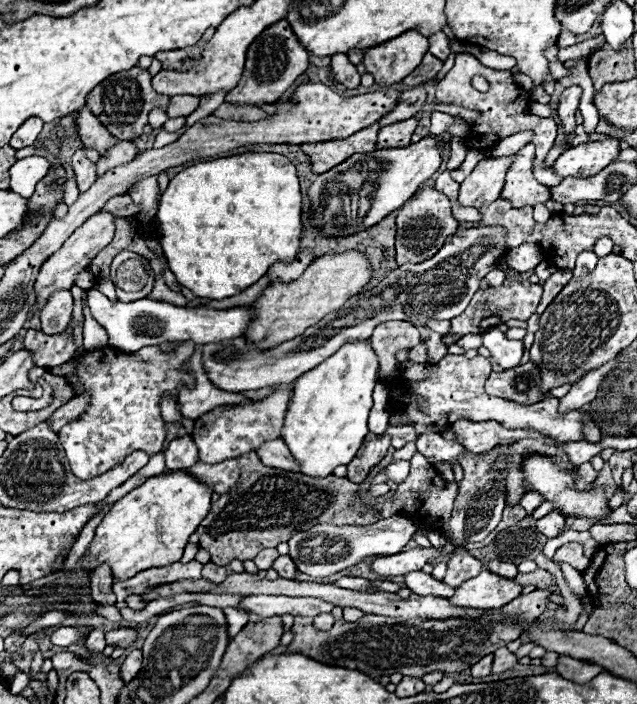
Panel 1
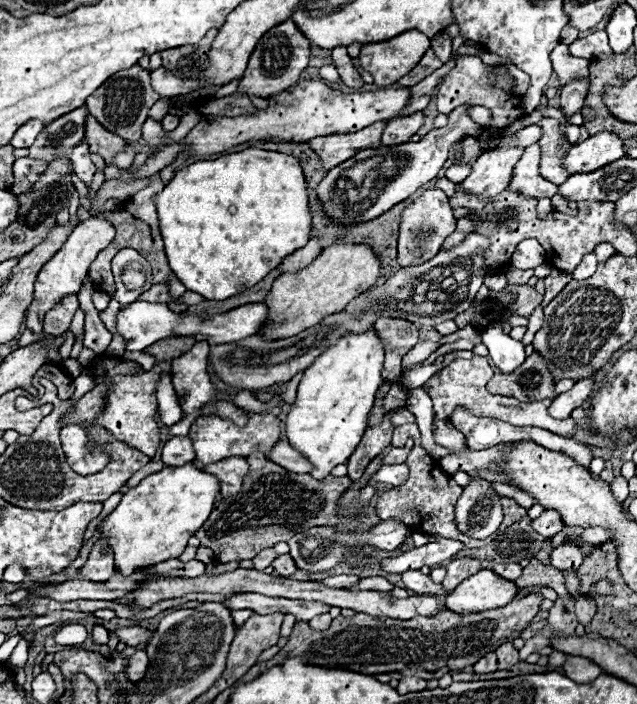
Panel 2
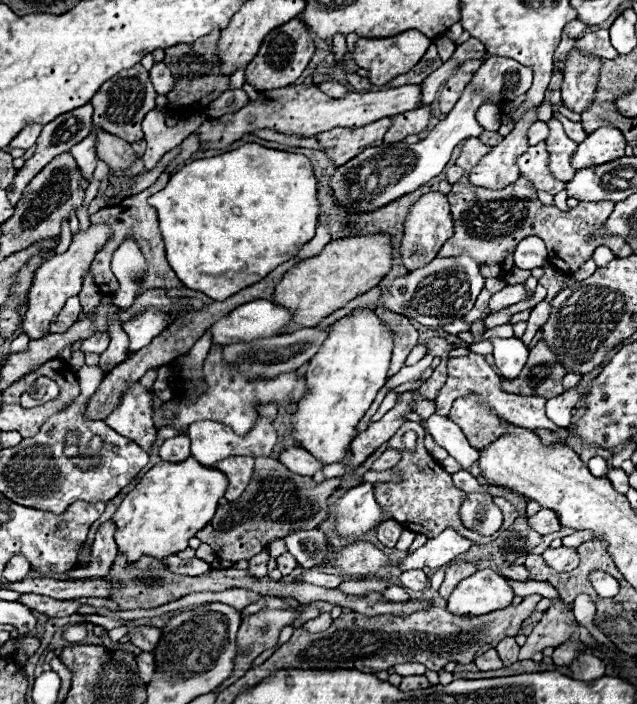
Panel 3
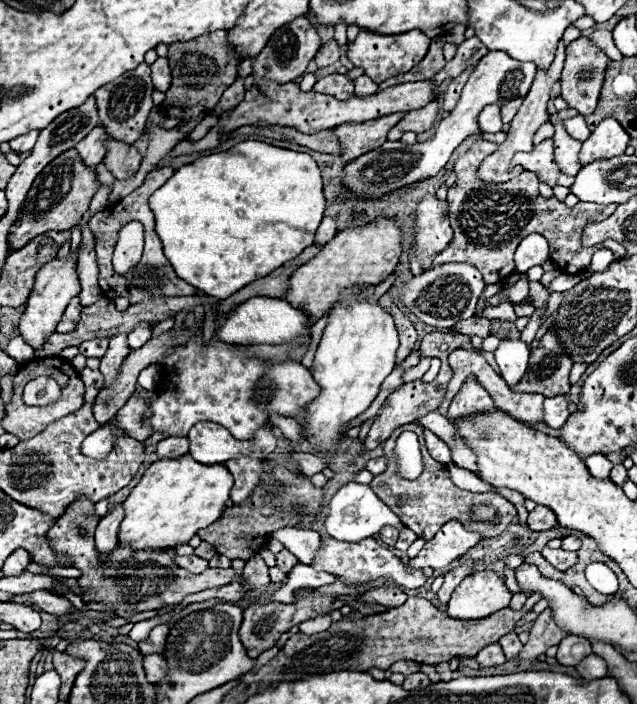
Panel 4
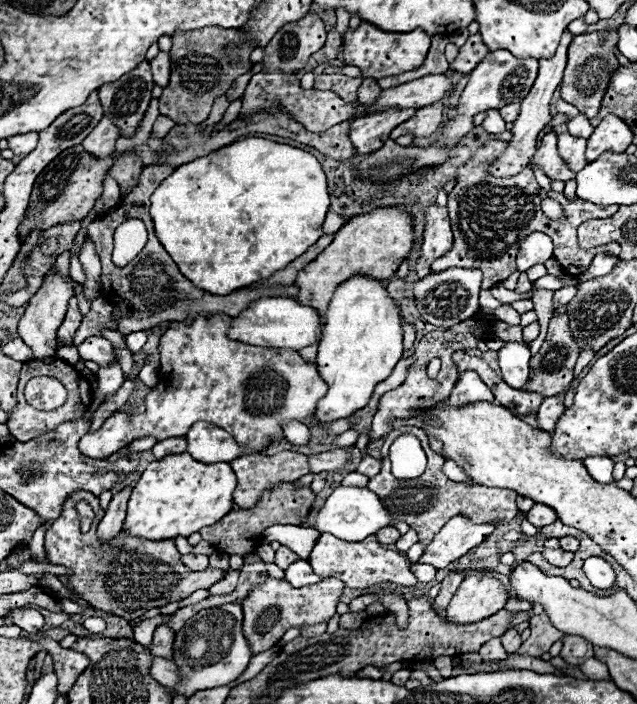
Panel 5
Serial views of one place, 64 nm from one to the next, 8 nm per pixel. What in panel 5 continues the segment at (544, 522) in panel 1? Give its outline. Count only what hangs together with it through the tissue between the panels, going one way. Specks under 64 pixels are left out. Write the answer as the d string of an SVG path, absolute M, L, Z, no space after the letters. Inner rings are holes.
M534 504L532 510L526 512L526 520L530 524L534 524L536 528L540 526L546 526L546 524L552 524L558 520L558 516L554 514L554 510L550 510L550 506L542 506L542 504Z

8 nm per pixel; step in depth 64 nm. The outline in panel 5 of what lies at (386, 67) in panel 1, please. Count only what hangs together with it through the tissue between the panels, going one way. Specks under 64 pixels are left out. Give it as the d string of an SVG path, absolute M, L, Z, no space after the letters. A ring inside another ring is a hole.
M360 22L356 30L346 30L342 36L344 46L344 64L360 68L364 78L384 78L384 76L396 76L410 72L426 60L426 54L430 50L430 36L416 28L412 32L384 32L378 26L370 22Z

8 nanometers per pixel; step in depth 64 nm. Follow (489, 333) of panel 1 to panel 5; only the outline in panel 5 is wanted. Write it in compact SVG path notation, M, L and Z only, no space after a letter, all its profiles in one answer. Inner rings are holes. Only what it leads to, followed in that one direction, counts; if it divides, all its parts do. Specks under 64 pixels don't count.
M504 344L498 350L502 378L508 386L522 390L530 380L530 348L524 344Z

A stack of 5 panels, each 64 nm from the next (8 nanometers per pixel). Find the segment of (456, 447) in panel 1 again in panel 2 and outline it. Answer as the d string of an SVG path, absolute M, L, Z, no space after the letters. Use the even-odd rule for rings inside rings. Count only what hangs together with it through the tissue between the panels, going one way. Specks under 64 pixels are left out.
M414 388L408 392L406 408L416 416L416 424L420 426L420 432L422 432L422 446L428 450L428 454L434 460L448 456L448 450L438 446L432 436L432 416L434 416L432 414L432 398L422 388Z

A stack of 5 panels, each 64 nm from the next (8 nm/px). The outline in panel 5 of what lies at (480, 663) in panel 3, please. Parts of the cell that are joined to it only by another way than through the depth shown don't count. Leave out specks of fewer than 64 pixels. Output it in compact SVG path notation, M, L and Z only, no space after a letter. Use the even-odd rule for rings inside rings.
M492 638L490 642L486 642L482 648L480 648L480 656L482 660L504 660L508 654L502 646L502 640L500 638Z

